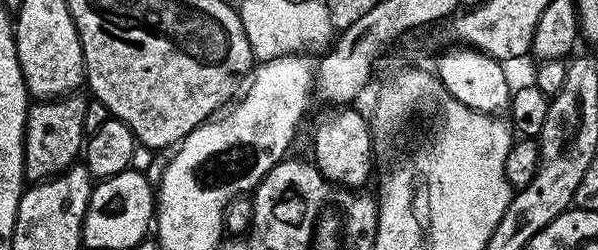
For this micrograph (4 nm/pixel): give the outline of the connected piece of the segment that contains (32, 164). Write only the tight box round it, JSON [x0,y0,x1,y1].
[24,91,89,182]

